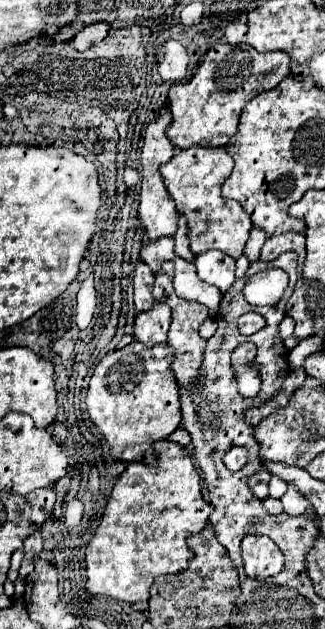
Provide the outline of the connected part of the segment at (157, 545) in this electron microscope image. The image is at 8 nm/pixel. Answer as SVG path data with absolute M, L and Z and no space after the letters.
M171 443L171 447L159 453L155 465L131 463L117 479L105 513L101 517L99 527L85 547L85 571L87 571L87 593L91 595L107 595L125 603L139 603L149 599L149 587L159 575L179 573L187 569L187 561L193 557L193 551L187 547L185 539L189 535L199 533L207 525L207 517L211 515L211 505L203 499L199 487L199 473L193 467L189 453Z

